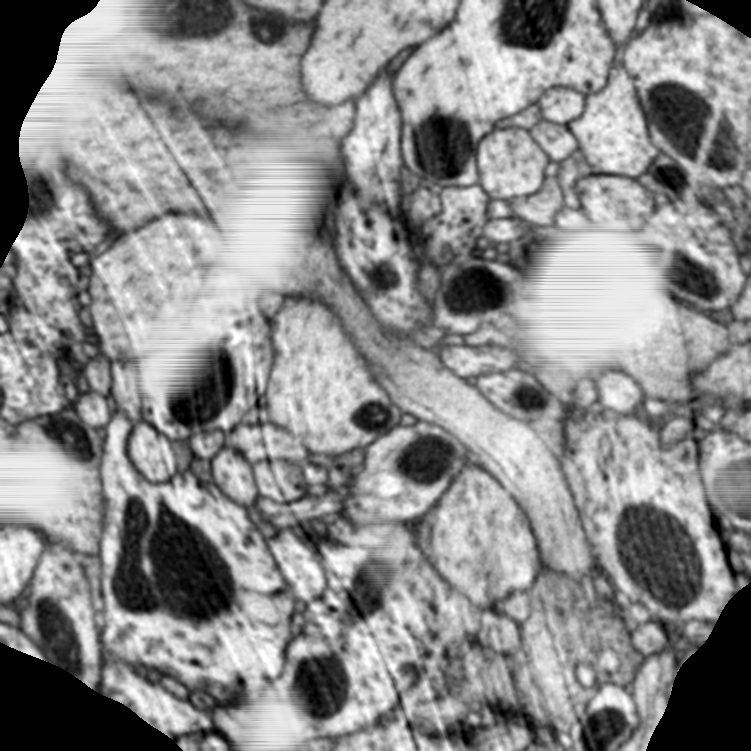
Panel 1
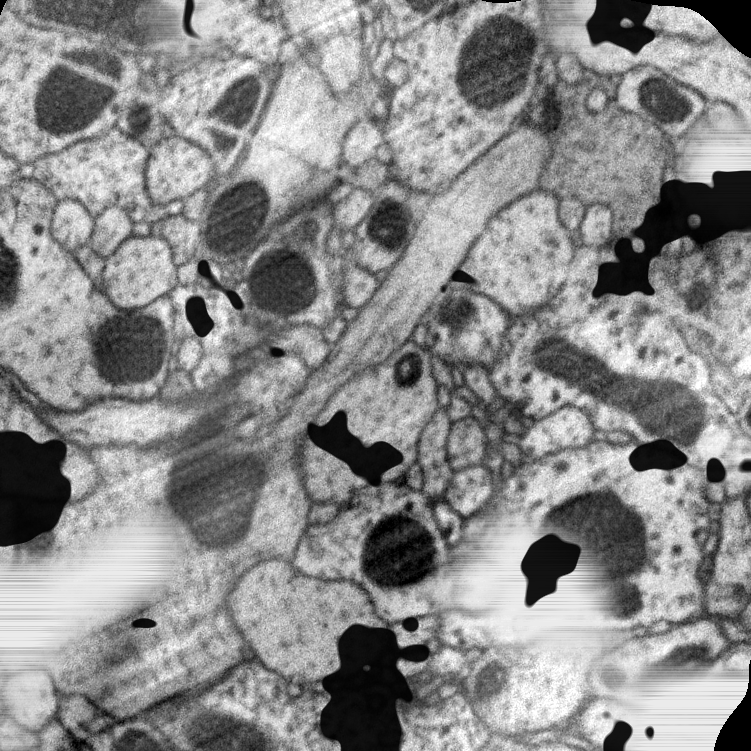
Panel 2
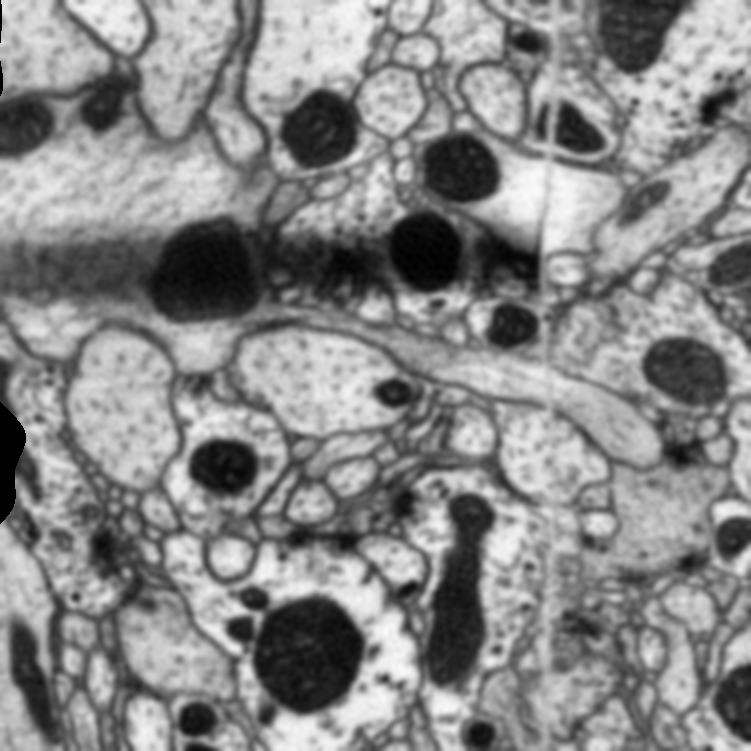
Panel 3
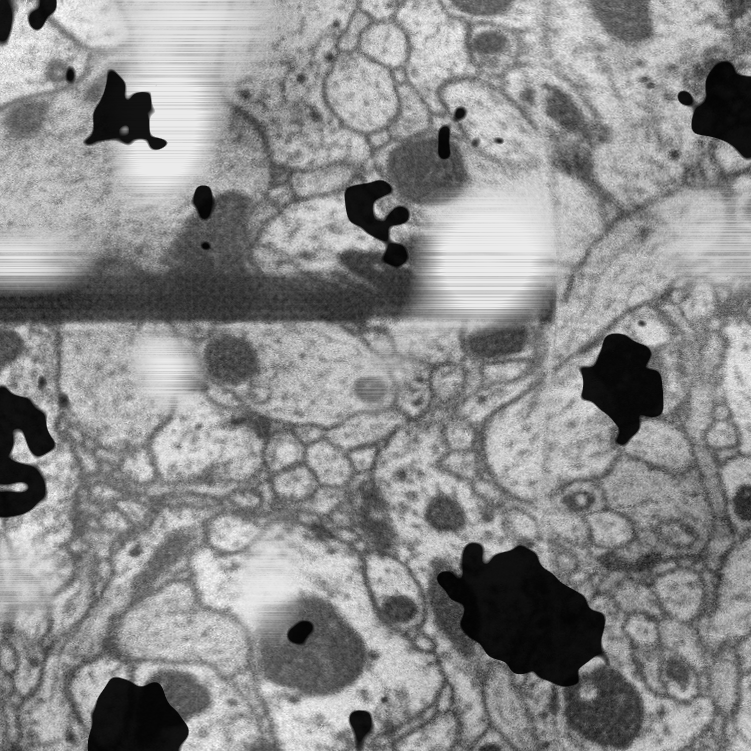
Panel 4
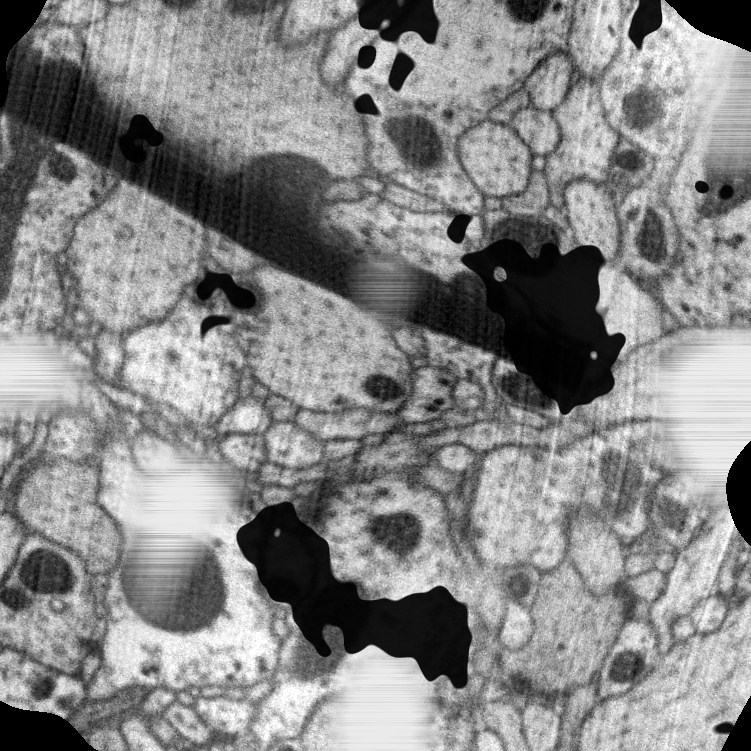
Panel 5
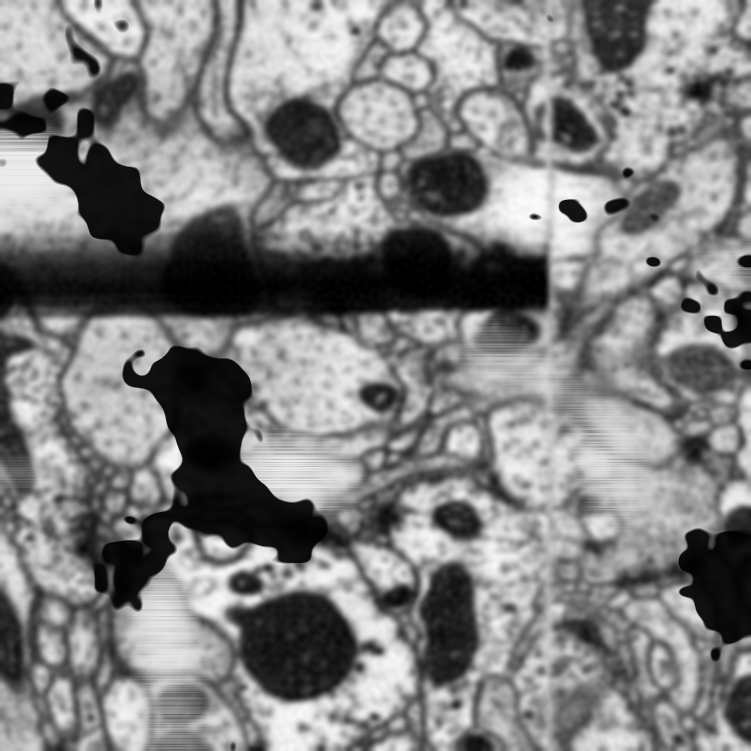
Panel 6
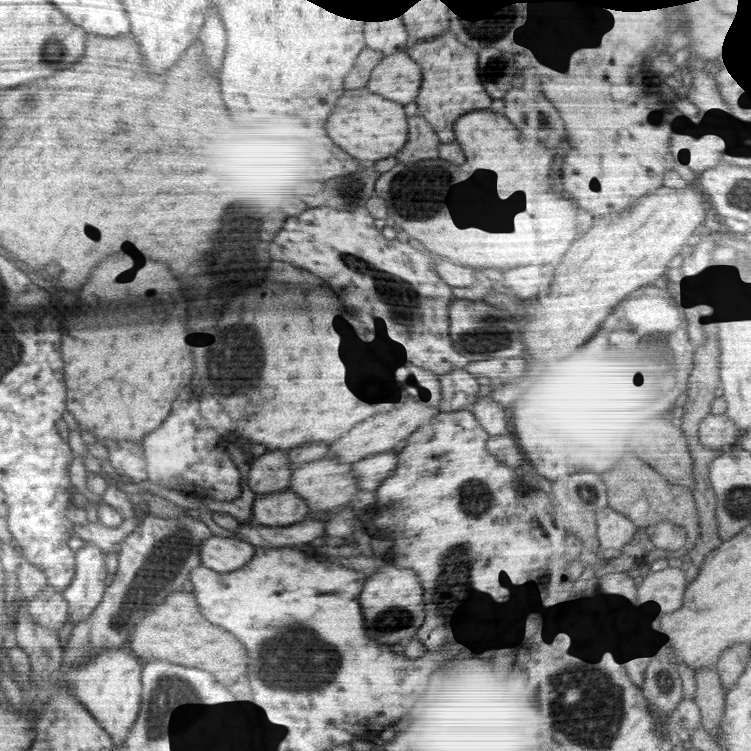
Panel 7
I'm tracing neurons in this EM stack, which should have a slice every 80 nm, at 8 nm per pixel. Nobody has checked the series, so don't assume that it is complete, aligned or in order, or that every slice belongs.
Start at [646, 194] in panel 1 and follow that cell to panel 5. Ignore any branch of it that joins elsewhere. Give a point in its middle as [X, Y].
[592, 212]

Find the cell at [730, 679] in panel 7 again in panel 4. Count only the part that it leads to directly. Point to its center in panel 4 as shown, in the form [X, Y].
[750, 651]

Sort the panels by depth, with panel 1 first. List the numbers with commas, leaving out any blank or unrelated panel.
1, 2, 3, 6, 5, 4, 7

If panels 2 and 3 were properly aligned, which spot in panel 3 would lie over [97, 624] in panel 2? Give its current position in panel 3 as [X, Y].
[27, 215]

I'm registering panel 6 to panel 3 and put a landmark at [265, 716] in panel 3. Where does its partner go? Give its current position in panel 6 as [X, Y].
[255, 698]

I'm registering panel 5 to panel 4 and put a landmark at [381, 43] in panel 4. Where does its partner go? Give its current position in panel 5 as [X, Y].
[532, 124]

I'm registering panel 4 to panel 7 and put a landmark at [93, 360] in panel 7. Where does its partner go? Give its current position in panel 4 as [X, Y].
[87, 355]

